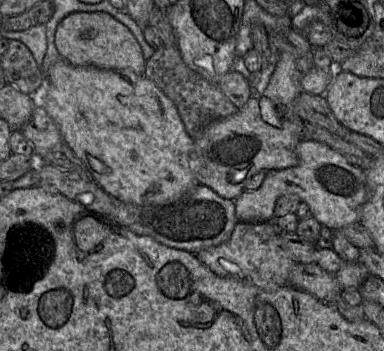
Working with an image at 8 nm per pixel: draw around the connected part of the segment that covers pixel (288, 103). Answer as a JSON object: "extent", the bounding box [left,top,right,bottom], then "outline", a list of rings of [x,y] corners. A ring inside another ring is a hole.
{"extent":[190,52,305,200],"outline":[[[280,52],[274,71],[266,88],[254,93],[243,107],[225,118],[218,119],[209,125],[194,140],[191,152],[190,169],[196,184],[209,187],[223,198],[235,200],[242,192],[246,182],[256,173],[293,167],[298,163],[297,145],[303,140],[305,122],[295,113],[294,101],[302,92],[300,79],[302,74],[296,68],[293,56]]]}

